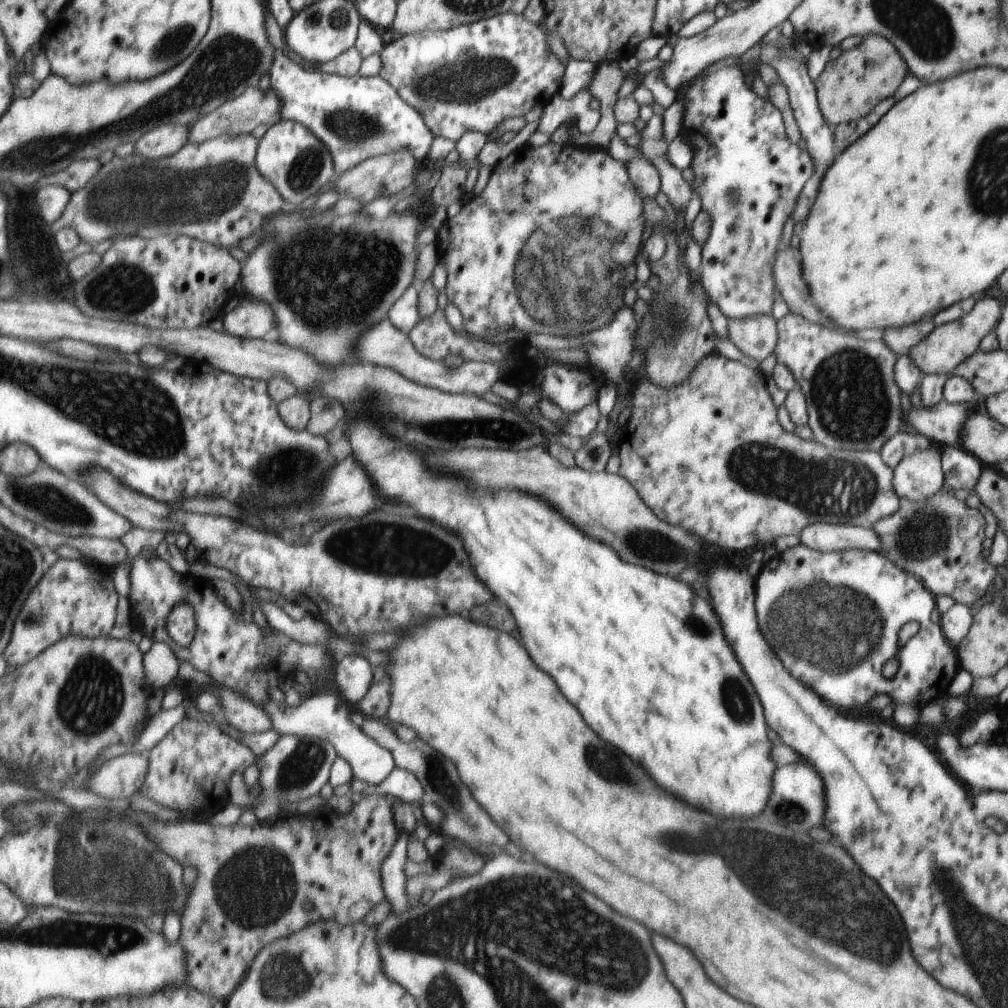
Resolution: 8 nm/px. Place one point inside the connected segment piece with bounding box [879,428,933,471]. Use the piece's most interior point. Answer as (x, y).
(902, 443)

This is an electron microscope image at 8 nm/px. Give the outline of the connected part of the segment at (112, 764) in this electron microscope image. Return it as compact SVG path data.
M148 752L114 757L90 774L86 790L102 794L102 798L120 800L124 806L124 800L144 788L151 770L150 758Z

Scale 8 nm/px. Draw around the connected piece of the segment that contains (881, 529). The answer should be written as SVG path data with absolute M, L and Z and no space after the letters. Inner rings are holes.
M947 486L934 497L918 502L904 498L898 512L880 518L872 527L876 532L882 552L902 570L923 579L932 594L950 596L956 603L973 606L982 596L992 578L994 568L982 558L984 540L984 516L965 501L958 500Z

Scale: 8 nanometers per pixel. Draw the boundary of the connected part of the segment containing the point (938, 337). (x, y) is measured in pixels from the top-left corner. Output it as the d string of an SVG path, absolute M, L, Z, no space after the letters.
M990 295L978 300L974 308L958 320L935 326L922 342L908 350L912 362L926 374L954 374L956 366L962 364L978 352L982 347L983 338L992 332L999 325L1003 318L1002 299Z

